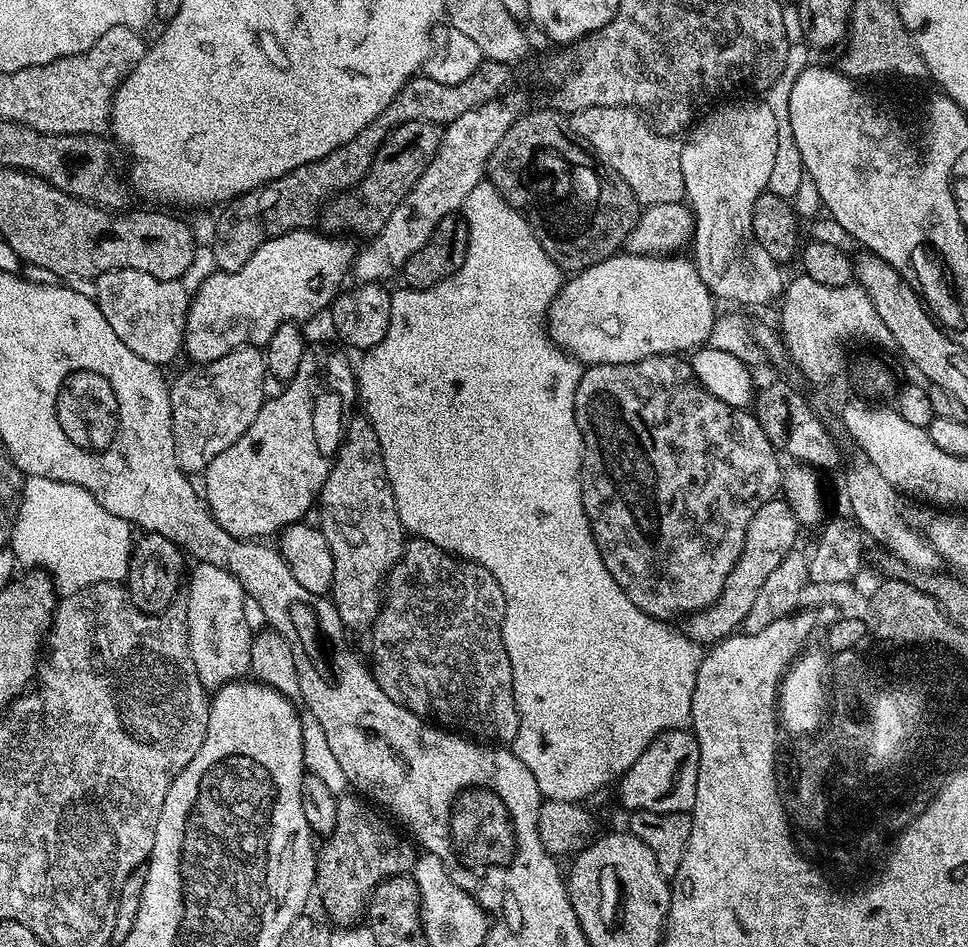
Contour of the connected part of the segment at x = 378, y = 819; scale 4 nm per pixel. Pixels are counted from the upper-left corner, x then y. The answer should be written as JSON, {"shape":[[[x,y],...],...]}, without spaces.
{"shape":[[[358,798],[340,800],[338,822],[331,836],[319,845],[316,862],[318,900],[320,896],[323,911],[333,925],[355,925],[359,921],[356,919],[365,915],[372,892],[396,870],[396,842],[390,838],[391,827],[379,811],[366,814],[366,802],[358,806]]]}

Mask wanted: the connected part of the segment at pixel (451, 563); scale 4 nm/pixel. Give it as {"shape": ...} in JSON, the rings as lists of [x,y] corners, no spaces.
{"shape":[[[409,539],[404,557],[388,575],[380,615],[370,635],[372,656],[376,659],[376,683],[394,702],[415,716],[423,716],[429,722],[480,742],[508,746],[515,740],[520,715],[514,698],[510,654],[506,654],[504,645],[504,591],[490,570],[473,560],[462,560],[451,552],[443,552],[429,540]]]}

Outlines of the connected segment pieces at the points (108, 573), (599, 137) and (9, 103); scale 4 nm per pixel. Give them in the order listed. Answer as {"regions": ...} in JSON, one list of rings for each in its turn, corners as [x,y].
{"regions":[[[[29,476],[22,496],[32,500],[32,532],[20,528],[19,534],[19,543],[28,544],[27,567],[47,572],[61,597],[72,596],[92,584],[120,582],[127,577],[134,551],[133,525],[110,514],[87,488]]],[[[594,106],[571,113],[567,121],[569,129],[595,153],[600,163],[626,181],[641,205],[678,204],[685,199],[681,145],[653,127],[645,113],[635,108]]],[[[115,28],[107,32],[90,50],[77,56],[67,56],[52,64],[26,66],[22,70],[3,73],[4,80],[4,116],[5,121],[22,124],[49,136],[58,134],[78,134],[95,136],[109,131],[112,118],[112,98],[122,77],[132,72],[140,63],[146,51],[146,43],[139,31],[131,28]]]]}

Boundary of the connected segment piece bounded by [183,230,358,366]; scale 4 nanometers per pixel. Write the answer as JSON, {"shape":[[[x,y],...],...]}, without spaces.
{"shape":[[[301,230],[299,232],[287,232],[281,236],[275,236],[273,240],[268,240],[262,246],[258,246],[258,250],[254,255],[247,260],[242,266],[242,270],[237,272],[222,272],[219,270],[213,271],[213,276],[208,276],[200,284],[200,289],[194,292],[190,300],[190,315],[188,318],[188,326],[184,333],[184,347],[183,351],[188,352],[188,356],[192,360],[197,360],[197,365],[203,366],[206,364],[213,364],[216,360],[222,358],[226,354],[230,354],[235,348],[243,348],[251,345],[253,342],[267,342],[272,339],[272,335],[278,331],[282,325],[293,322],[305,322],[311,316],[316,316],[320,311],[327,309],[332,301],[340,295],[342,289],[345,287],[344,279],[349,279],[350,269],[356,259],[358,251],[357,245],[352,244],[353,241],[348,238],[333,238],[331,235],[325,234],[320,230]]]}

